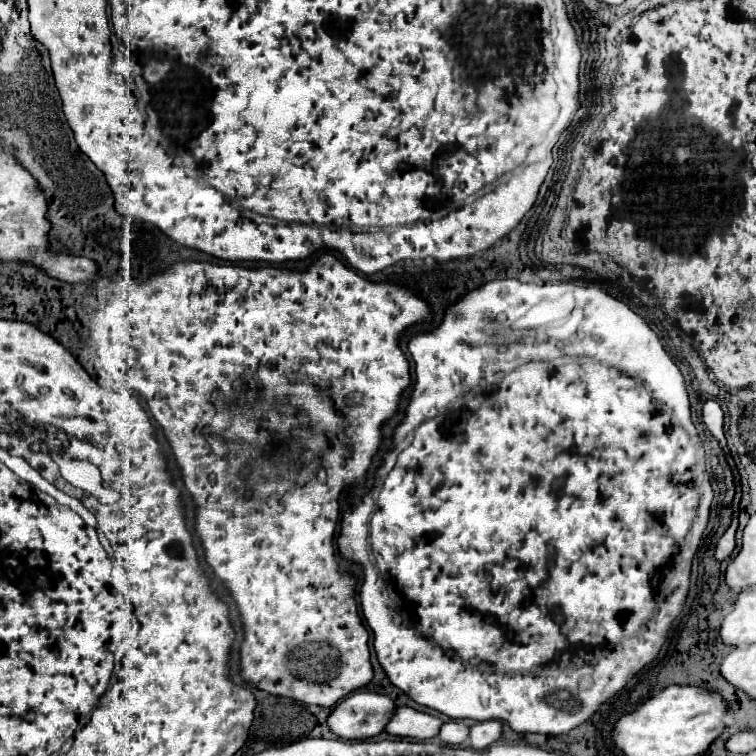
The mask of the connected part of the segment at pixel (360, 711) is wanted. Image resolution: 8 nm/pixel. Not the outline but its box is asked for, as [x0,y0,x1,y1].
[327,692,395,740]

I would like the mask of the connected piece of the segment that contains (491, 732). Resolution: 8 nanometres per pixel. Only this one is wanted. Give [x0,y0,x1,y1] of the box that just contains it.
[469,720,503,750]

